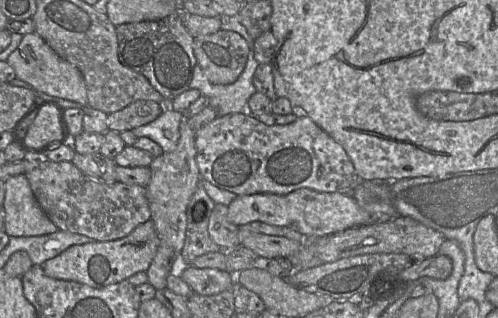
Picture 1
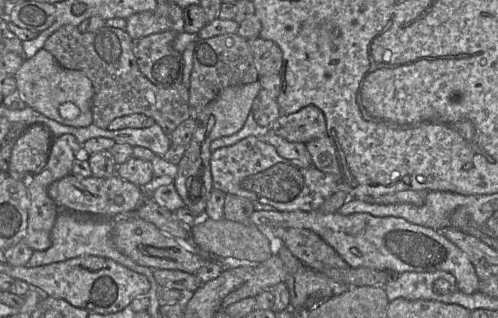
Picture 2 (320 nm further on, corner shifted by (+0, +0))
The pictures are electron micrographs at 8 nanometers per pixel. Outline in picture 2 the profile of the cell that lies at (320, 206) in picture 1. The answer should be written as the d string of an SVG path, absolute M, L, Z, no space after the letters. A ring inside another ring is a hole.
M318 210L310 212L254 211L249 217L249 223L268 233L272 228L303 228L311 230L330 245L351 268L367 267L376 270L388 270L396 274L443 270L455 277L460 292L473 294L479 291L479 280L475 268L463 251L445 238L441 232L412 224L403 218L392 216L376 217L368 213L341 215L338 212L334 212L325 214Z

